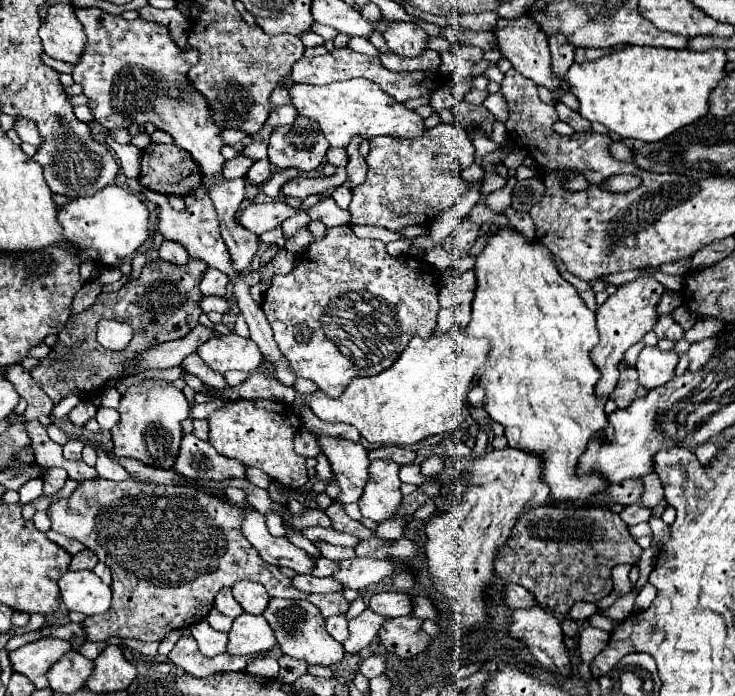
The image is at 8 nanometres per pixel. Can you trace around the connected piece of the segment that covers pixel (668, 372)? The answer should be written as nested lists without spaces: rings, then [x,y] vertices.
[[[644,348],[638,356],[636,370],[638,370],[638,380],[642,386],[648,390],[658,388],[672,380],[674,368],[678,364],[678,354],[674,350],[658,350],[658,348]]]

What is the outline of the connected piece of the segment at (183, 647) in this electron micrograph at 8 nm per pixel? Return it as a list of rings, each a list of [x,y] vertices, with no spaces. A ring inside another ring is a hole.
[[[180,638],[176,642],[176,646],[170,650],[168,660],[182,668],[184,672],[196,676],[196,678],[204,678],[210,674],[218,674],[218,672],[230,672],[230,670],[244,670],[246,668],[246,660],[238,658],[238,656],[214,656],[214,658],[206,658],[204,654],[200,654],[196,640],[190,638]]]

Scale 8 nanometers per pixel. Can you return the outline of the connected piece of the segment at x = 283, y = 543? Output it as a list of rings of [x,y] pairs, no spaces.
[[[248,510],[240,522],[242,536],[258,550],[258,554],[274,566],[288,566],[298,574],[308,574],[314,566],[314,560],[288,538],[274,538],[268,528],[266,520],[258,510]]]

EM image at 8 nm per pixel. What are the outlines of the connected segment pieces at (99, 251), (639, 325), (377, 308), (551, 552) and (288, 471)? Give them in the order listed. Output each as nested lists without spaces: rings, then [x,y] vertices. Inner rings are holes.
[[[106,186],[94,196],[70,200],[64,208],[58,208],[58,222],[64,228],[64,236],[72,240],[80,252],[104,266],[118,266],[148,238],[148,208],[130,194],[130,190],[120,186]]]
[[[640,276],[638,280],[624,284],[616,290],[616,294],[608,296],[608,300],[598,308],[596,318],[598,318],[598,332],[600,332],[600,342],[598,346],[590,352],[592,362],[596,364],[596,368],[600,370],[600,380],[594,388],[596,396],[602,400],[608,400],[610,394],[616,388],[618,382],[618,364],[624,360],[624,352],[634,346],[636,342],[640,342],[644,338],[646,332],[650,332],[658,320],[656,314],[656,304],[660,300],[664,292],[664,286],[660,282],[656,282],[650,276]]]
[[[346,224],[328,228],[320,242],[312,242],[290,274],[272,276],[262,310],[292,372],[298,378],[312,380],[322,392],[336,398],[342,396],[352,378],[374,376],[390,368],[412,336],[428,338],[434,332],[436,314],[440,310],[438,282],[418,260],[388,256],[384,242],[358,238]]]
[[[544,504],[518,518],[508,544],[498,556],[496,574],[500,580],[528,588],[536,600],[540,600],[540,606],[566,616],[574,602],[598,602],[608,596],[612,592],[612,568],[618,564],[636,564],[642,556],[642,548],[616,512],[608,512],[606,508],[552,508]]]
[[[238,400],[212,412],[208,424],[208,442],[216,448],[216,452],[226,458],[236,458],[244,466],[264,470],[284,488],[302,488],[308,484],[306,458],[292,450],[292,438],[300,430],[300,420],[290,404],[278,404],[274,400]]]

